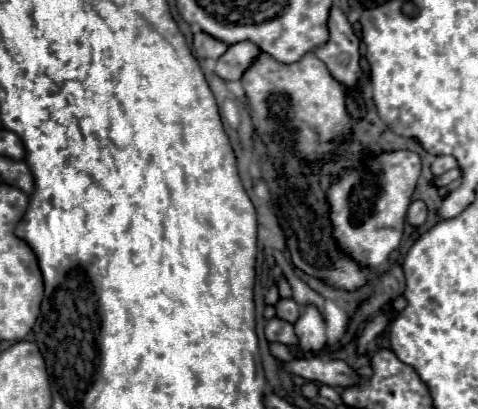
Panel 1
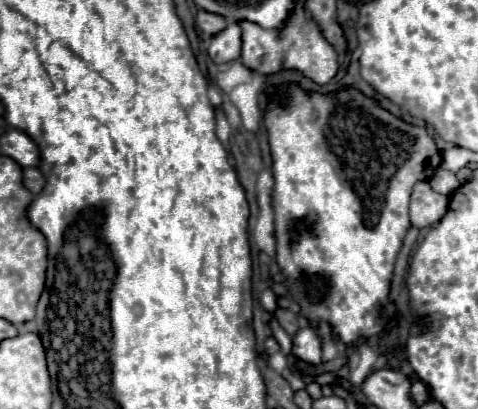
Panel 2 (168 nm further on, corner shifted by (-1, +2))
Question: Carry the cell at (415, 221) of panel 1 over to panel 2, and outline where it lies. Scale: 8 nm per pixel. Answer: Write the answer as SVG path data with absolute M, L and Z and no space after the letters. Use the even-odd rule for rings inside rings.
M417 182L411 194L411 204L409 204L409 216L411 216L411 226L425 228L443 218L447 212L449 198L441 196L431 190L427 182Z

